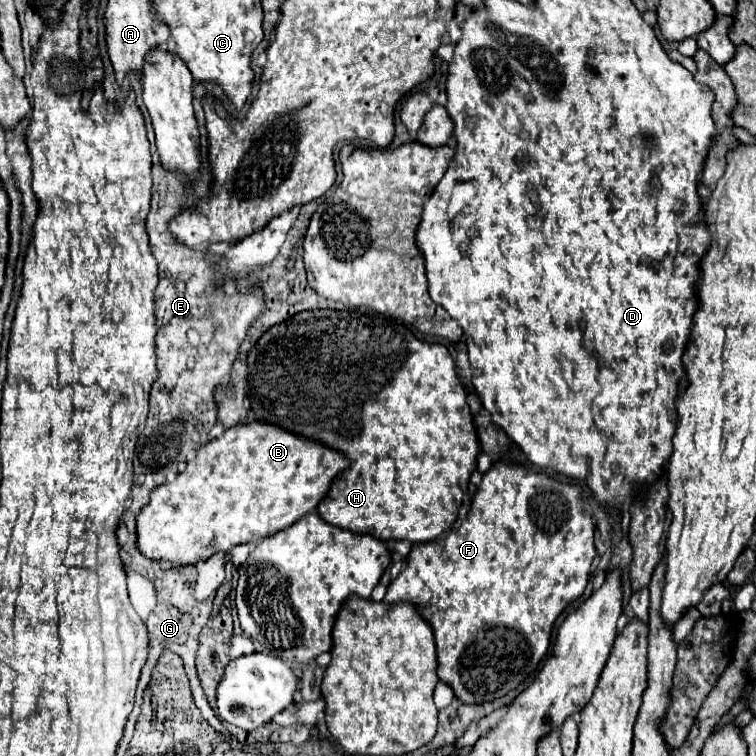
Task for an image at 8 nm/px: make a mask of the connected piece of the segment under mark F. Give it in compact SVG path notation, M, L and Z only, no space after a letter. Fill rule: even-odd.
M497 461L497 463L493 463L493 467L487 473L483 473L483 479L477 487L477 493L473 495L471 509L469 509L467 517L461 521L461 525L451 529L445 537L435 539L431 543L415 543L411 553L407 555L405 569L389 585L387 595L383 599L385 603L399 603L399 601L415 603L419 607L421 615L431 623L435 643L437 643L437 663L439 663L437 675L441 681L451 685L451 689L455 691L455 697L459 701L463 701L463 703L487 703L487 701L499 699L499 697L507 695L509 691L517 689L517 685L523 683L539 667L541 659L545 657L545 653L549 649L549 639L551 639L551 629L553 629L555 619L563 613L567 603L571 603L583 595L585 585L589 583L591 563L593 563L597 551L593 545L595 525L593 525L591 515L583 511L581 493L583 493L583 489L579 485L567 483L567 481L557 479L557 477L549 477L545 473L525 469L521 465L507 465L503 461Z

